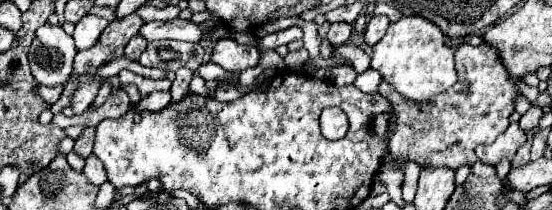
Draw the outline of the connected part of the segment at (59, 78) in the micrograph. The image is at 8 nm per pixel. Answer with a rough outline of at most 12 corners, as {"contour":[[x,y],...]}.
{"contour":[[45,24],[29,46],[39,84],[63,84],[73,70],[73,38]]}

